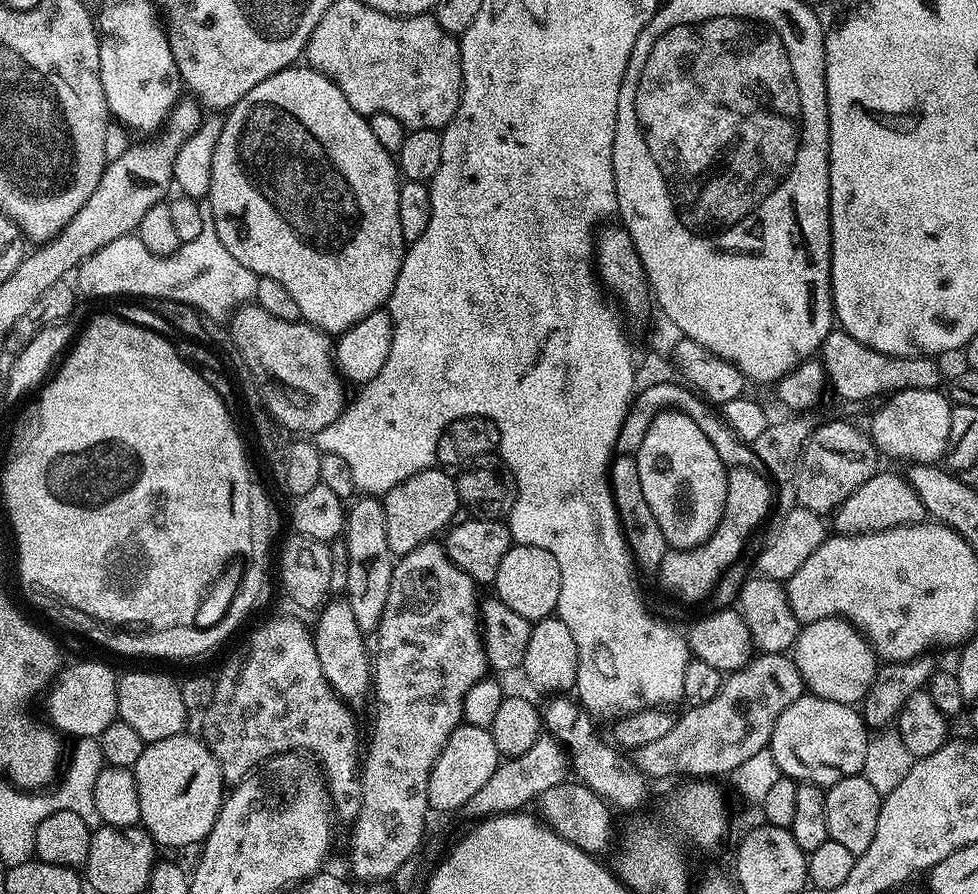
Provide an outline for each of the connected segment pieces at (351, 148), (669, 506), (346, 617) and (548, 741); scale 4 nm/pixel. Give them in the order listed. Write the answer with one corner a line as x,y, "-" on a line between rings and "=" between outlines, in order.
311,66
300,67
284,68
278,74
266,78
266,82
258,82
258,86
254,86
254,90
250,90
250,94
246,94
246,98
239,100
223,117
224,125
214,151
213,173
206,203
212,207
214,226
217,227
222,244
238,262
242,262
257,277
265,276
274,278
274,282
282,282
298,305
303,323
311,324
321,332
339,334
362,322
362,318
371,312
381,311
394,290
394,282
398,282
406,251
402,226
398,226
398,190
402,177
393,153
386,151
382,142
374,138
374,130
370,130
365,116
358,114
358,110
346,102
346,94
338,90
336,83
=
660,412
650,422
650,430
646,430
646,438
642,438
642,446
634,454
634,459
646,506
650,506
650,514
654,514
658,526
662,526
662,534
668,539
669,545
673,549
685,549
706,542
714,534
724,513
730,472
719,460
718,453
706,434
698,430
698,422
694,422
685,412
=
336,598
325,603
322,608
324,617
316,624
316,632
312,636
312,644
318,654
318,662
322,666
322,674
326,682
336,691
336,695
345,702
360,700
369,695
374,684
374,660
370,648
364,645
366,634
358,626
354,618
354,610
350,610
347,599
=
542,734
538,742
526,750
526,754
518,754
500,763
494,774
490,774
490,779
482,785
482,790
477,790
474,798
464,804
463,811
476,816
472,818
486,818
502,812
527,809
531,800
539,801
546,790
565,783
564,771
567,773
569,768
570,761
562,751
562,745
551,736

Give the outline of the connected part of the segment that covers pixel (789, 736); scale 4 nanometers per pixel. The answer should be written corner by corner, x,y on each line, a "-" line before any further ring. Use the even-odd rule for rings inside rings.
805,694
782,710
782,718
778,718
772,731
770,749
783,775
797,782
820,782
827,772
861,775
870,745
868,735
864,717
853,705

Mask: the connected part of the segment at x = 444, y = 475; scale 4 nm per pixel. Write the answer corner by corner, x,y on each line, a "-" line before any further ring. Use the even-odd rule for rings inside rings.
439,466
422,470
383,493
382,503
386,514
386,542
396,558
410,554
410,550
439,537
457,519
456,511
462,508
456,476

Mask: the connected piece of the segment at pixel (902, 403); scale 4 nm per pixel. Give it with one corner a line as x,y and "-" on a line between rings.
910,390
891,393
883,401
884,405
872,420
870,435
872,443
881,453
898,456
900,459
917,464
930,464
939,461
946,450
950,438
950,414
953,405
943,391

